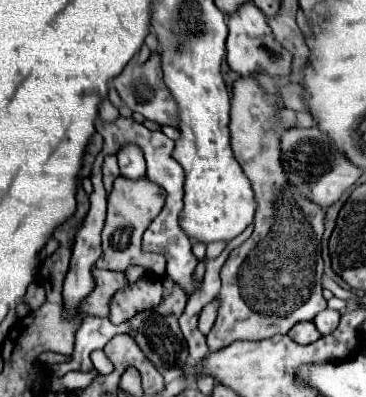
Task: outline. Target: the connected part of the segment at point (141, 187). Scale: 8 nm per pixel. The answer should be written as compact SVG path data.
M118 176L114 182L114 190L108 196L108 218L102 232L102 256L96 262L96 268L106 270L126 270L132 264L144 266L150 276L164 276L166 272L166 260L162 254L144 252L142 248L142 234L148 228L148 224L158 216L158 212L164 206L164 190L148 178L140 180L128 180L124 176Z

